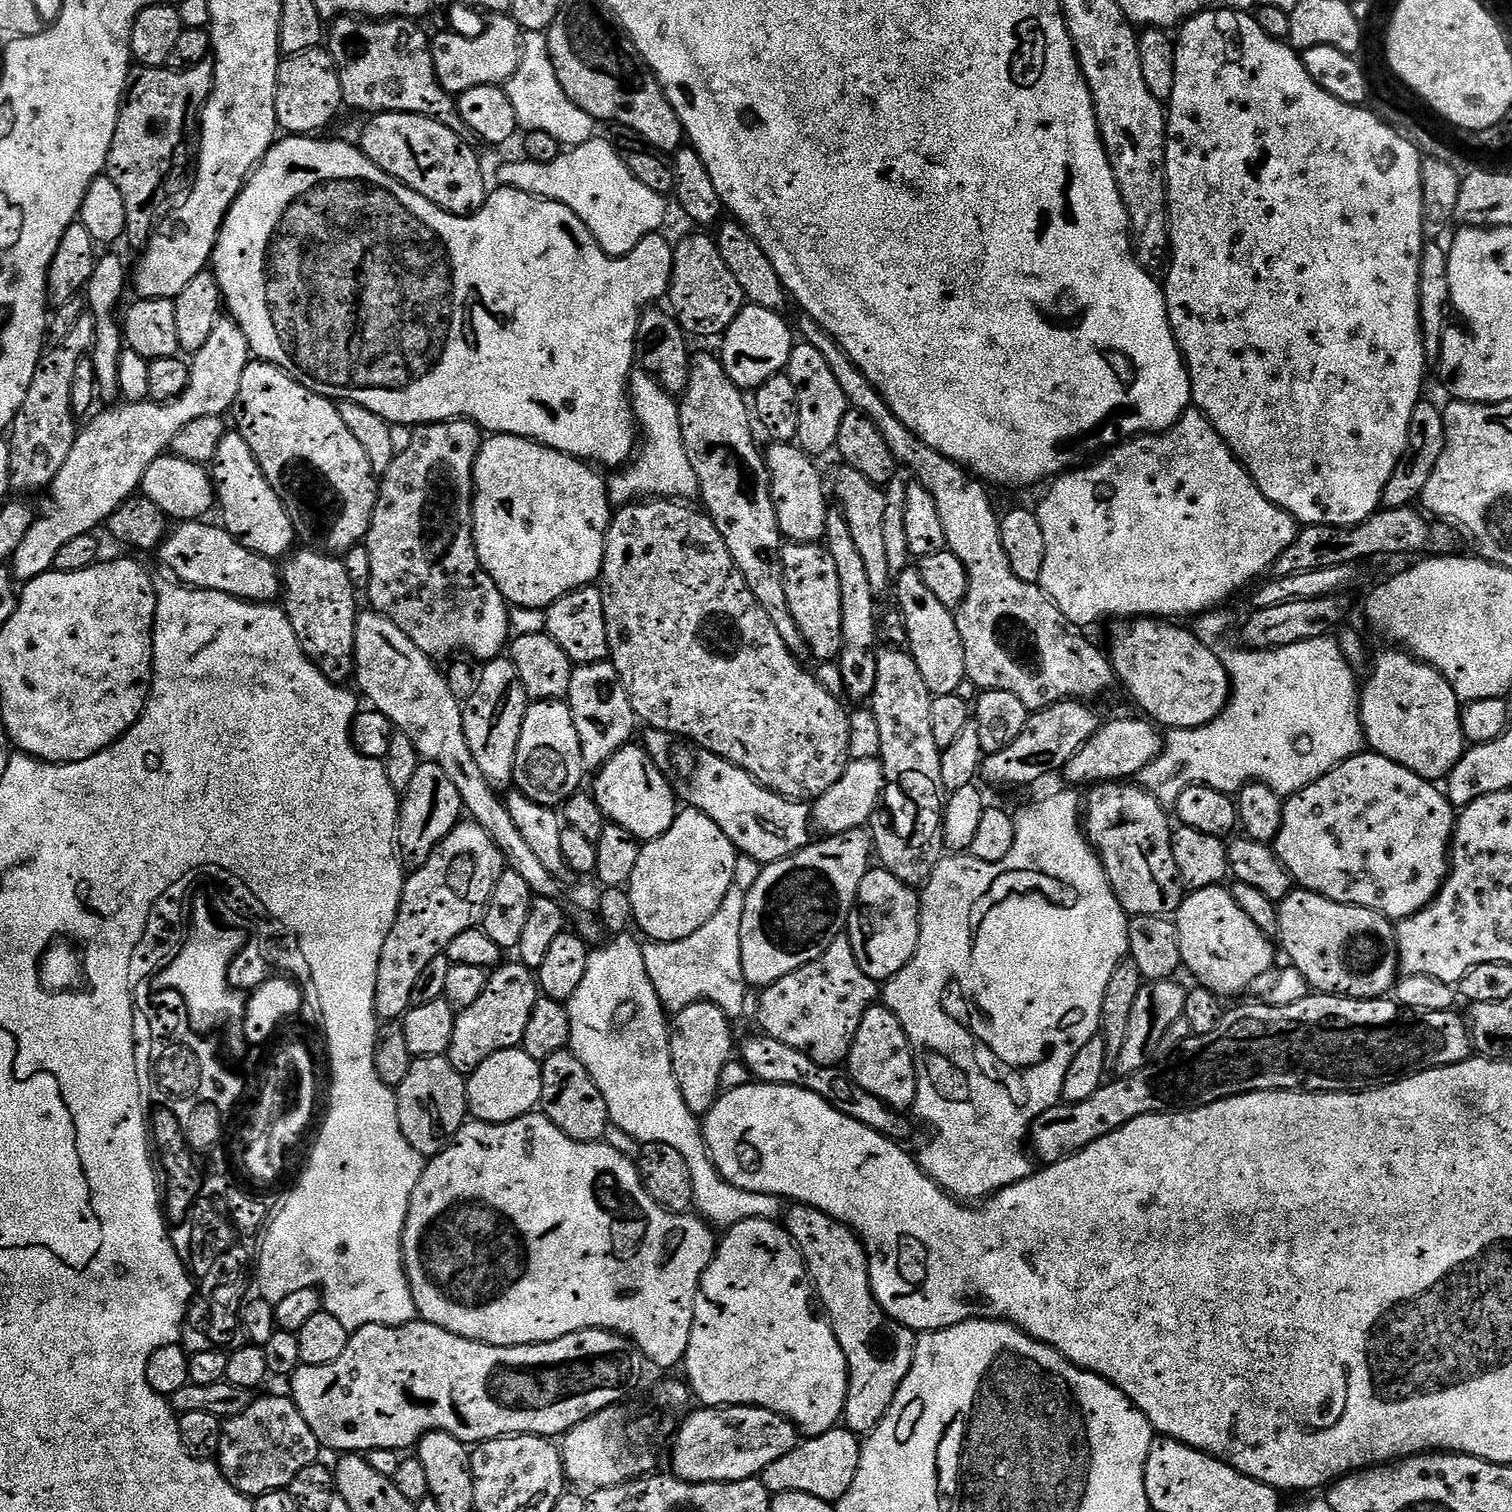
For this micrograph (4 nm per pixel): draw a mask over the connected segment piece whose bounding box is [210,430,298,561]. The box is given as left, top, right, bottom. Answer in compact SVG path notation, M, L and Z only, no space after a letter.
M225 431L222 443L218 445L218 454L214 454L212 459L210 475L218 512L220 508L224 515L222 526L235 540L240 540L246 550L254 550L254 554L262 554L275 561L293 551L298 540L297 530L282 498L278 498L274 486L270 486L266 474L262 474L262 466L254 450L250 450L243 432Z

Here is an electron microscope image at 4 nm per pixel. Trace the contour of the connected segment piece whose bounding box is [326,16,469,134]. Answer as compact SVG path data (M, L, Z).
M337 16L331 21L326 32L326 47L342 82L344 104L357 108L367 114L381 112L409 112L419 116L429 116L431 120L442 122L455 132L464 134L469 131L466 122L456 108L457 97L440 87L436 67L432 57L429 33L419 28L412 18L361 18L359 16Z

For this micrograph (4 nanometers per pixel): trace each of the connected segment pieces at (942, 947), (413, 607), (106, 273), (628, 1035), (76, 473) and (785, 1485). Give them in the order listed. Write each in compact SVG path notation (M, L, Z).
M1079 791L1056 792L1033 808L1024 808L1015 813L1014 850L1002 858L1002 862L982 862L971 854L948 854L938 862L934 874L923 885L920 898L920 937L914 950L914 958L903 970L887 981L882 988L883 1007L890 1009L902 1022L906 1038L912 1047L916 1063L916 1103L917 1112L928 1124L936 1127L932 1144L918 1152L918 1163L924 1173L939 1188L961 1202L983 1202L1014 1182L1022 1182L1034 1171L1034 1160L1026 1151L1032 1124L1046 1110L1061 1103L1062 1082L1066 1082L1066 1070L1074 1062L1074 1054L1090 1042L1100 1032L1102 1018L1102 998L1106 998L1106 986L1114 970L1129 955L1128 921L1124 907L1118 902L1108 881L1100 854L1088 843L1082 827L1082 796Z
M443 420L440 424L421 424L413 434L413 441L406 450L399 450L396 454L396 461L390 466L388 473L382 477L378 484L378 495L376 497L376 509L372 515L372 524L368 528L366 543L370 554L370 582L366 589L366 595L373 609L380 615L388 617L422 650L426 655L432 657L433 661L441 662L447 656L452 656L455 652L469 652L474 659L479 662L495 660L505 651L512 632L512 617L510 615L510 605L504 599L502 590L486 574L486 570L480 565L480 559L476 553L476 538L474 532L474 522L472 521L472 497L474 489L472 487L472 471L476 465L476 459L480 453L482 443L482 429L473 420Z
M104 253L97 259L95 270L91 274L84 297L87 301L87 311L96 320L96 333L90 359L96 371L96 386L101 397L108 402L115 401L120 396L118 384L118 362L126 350L126 336L122 331L122 324L116 321L116 311L120 308L120 300L126 288L126 266L116 254Z
M620 934L613 940L616 940L613 944L605 943L589 951L586 975L582 977L578 990L574 990L574 994L566 1001L570 1018L568 1048L580 1059L582 1066L590 1070L590 1078L594 1078L598 1090L602 1090L602 1098L606 1098L610 1122L606 1126L603 1143L614 1146L618 1154L633 1162L640 1156L641 1144L666 1142L666 1146L674 1146L674 1150L678 1150L678 1154L686 1158L686 1166L690 1166L690 1178L694 1178L695 1211L713 1229L727 1230L743 1220L779 1221L782 1216L781 1197L742 1190L722 1178L722 1174L716 1169L716 1163L708 1152L708 1143L704 1141L701 1121L688 1109L686 1102L682 1102L682 1090L678 1090L678 1082L674 1078L668 1045L670 1020L664 1007L660 1005L658 994L650 982L650 974L646 974L641 941L636 941L632 934Z
M221 318L214 326L214 334L210 334L206 346L195 352L190 364L190 386L186 386L178 399L168 400L165 404L120 402L108 406L105 412L97 411L87 421L89 424L77 431L66 463L47 489L48 501L44 509L41 512L39 509L30 530L26 530L26 538L22 538L13 554L10 561L13 577L17 581L27 582L53 571L54 557L61 546L69 544L73 538L93 535L99 524L100 527L107 525L114 510L137 495L146 470L171 449L174 434L178 434L182 426L190 426L194 418L224 416L231 409L238 398L242 370L246 370L249 362L250 349L242 330L235 320Z
M846 1427L831 1428L821 1436L810 1436L801 1439L790 1454L778 1458L778 1462L770 1462L762 1473L762 1479L769 1494L778 1492L797 1492L798 1494L814 1494L814 1498L822 1498L829 1502L838 1502L854 1486L854 1478L858 1474L858 1462L862 1440L855 1432Z

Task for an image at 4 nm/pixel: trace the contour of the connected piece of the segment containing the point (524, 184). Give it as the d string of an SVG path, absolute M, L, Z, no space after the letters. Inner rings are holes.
M593 138L585 144L577 144L561 151L554 162L534 162L527 158L512 160L504 164L496 172L496 184L502 188L522 190L531 196L543 196L553 204L567 204L570 210L584 223L587 235L596 239L596 244L608 256L623 258L634 251L647 236L659 233L664 219L668 216L668 204L661 193L650 190L650 186L642 186L634 174L622 162L622 158L614 150L614 146L606 138Z

